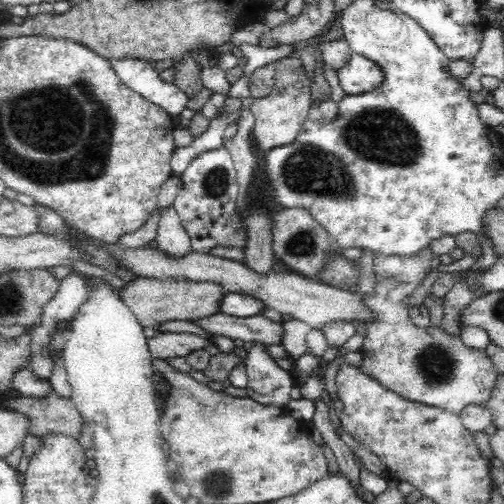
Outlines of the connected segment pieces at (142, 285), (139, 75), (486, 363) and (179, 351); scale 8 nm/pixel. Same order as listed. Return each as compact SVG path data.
M135 277L115 292L123 299L123 303L130 307L140 326L158 329L169 320L195 322L195 320L208 318L218 313L226 290L220 286L220 283Z
M140 59L110 60L121 82L155 106L162 107L171 118L179 116L189 101L174 84L166 84L152 64Z
M428 247L412 256L384 257L375 253L374 272L376 294L363 298L369 312L378 316L378 324L368 324L368 334L362 347L362 373L377 380L408 401L436 406L459 415L469 404L485 406L491 397L499 372L492 365L484 349L468 348L460 337L452 338L444 330L418 330L410 318L408 308L400 302L414 292L432 269L433 253Z
M164 332L147 339L147 341L153 360L186 357L193 350L209 345L204 338L189 333Z

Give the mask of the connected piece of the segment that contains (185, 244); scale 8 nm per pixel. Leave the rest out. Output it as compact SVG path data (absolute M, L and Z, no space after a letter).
M173 204L166 207L160 214L156 242L159 248L170 256L184 256L191 250L188 233L182 227L178 211L174 209Z

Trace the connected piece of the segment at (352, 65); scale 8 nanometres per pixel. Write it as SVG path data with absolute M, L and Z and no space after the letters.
M352 52L346 66L337 70L345 96L358 96L374 91L383 82L383 70L364 55Z

